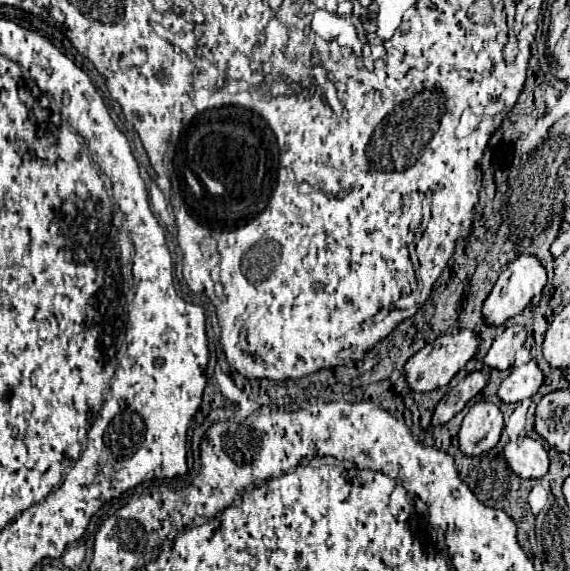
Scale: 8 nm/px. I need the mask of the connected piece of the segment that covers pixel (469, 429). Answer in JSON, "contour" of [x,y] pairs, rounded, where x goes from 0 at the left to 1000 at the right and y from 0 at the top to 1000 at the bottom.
{"contour":[[[851,701],[830,708],[809,743],[805,757],[809,792],[819,799],[840,799],[861,788],[875,774],[879,753],[882,753],[882,725],[865,704]]]}

